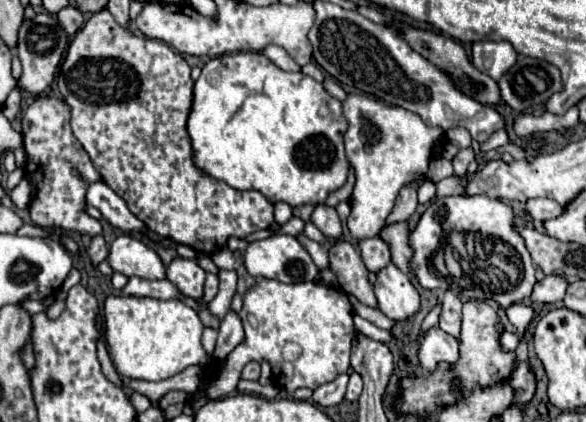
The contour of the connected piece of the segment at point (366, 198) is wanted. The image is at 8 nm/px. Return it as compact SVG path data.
M349 94L343 102L343 114L349 122L349 130L345 132L345 150L357 176L349 200L351 216L347 226L353 238L365 240L379 234L393 210L399 190L413 178L423 178L427 174L427 166L435 150L433 146L443 140L443 130L427 128L417 114L405 108L389 106L357 94Z

